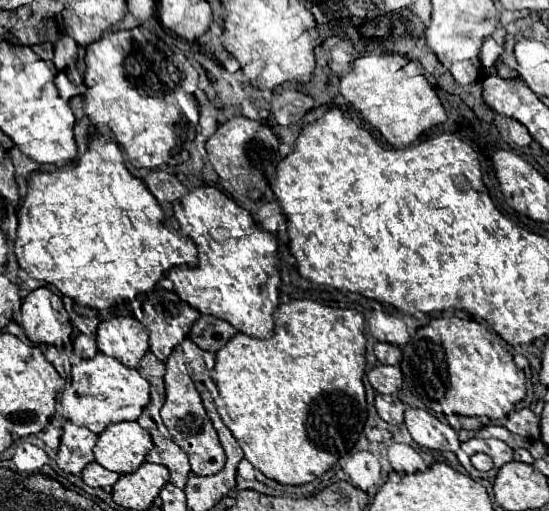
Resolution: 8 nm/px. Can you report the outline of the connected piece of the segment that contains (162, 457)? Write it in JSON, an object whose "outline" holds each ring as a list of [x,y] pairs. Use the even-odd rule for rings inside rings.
{"outline":[[[154,440],[154,448],[146,454],[148,462],[164,464],[170,470],[170,482],[178,488],[184,488],[188,482],[188,456],[174,440]]]}

